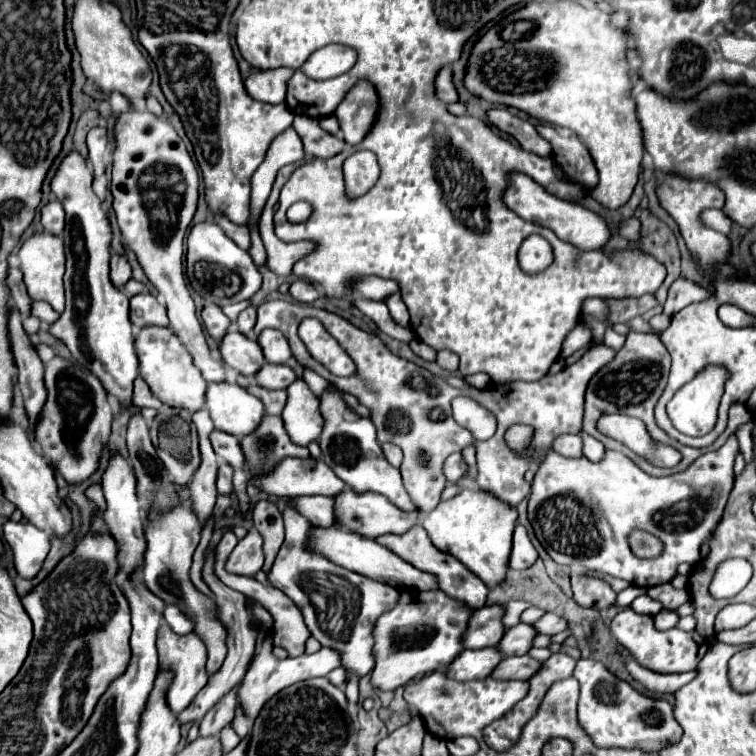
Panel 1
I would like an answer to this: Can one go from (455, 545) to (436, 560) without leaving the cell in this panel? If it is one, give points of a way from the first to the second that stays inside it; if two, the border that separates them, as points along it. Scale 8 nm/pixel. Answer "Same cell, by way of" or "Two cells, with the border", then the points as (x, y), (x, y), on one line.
Two cells, with the border (420, 523), (426, 530), (428, 537), (432, 540), (432, 545), (435, 545), (440, 551), (455, 557), (466, 569), (469, 569), (476, 577), (479, 577)

